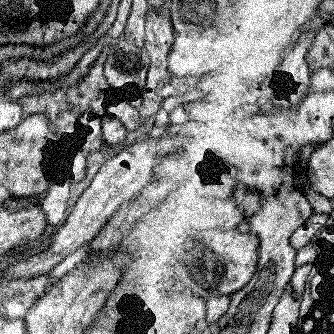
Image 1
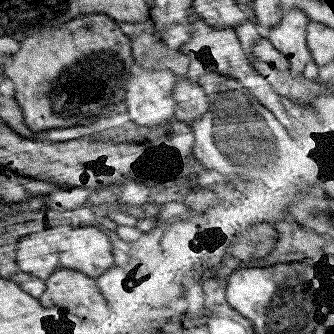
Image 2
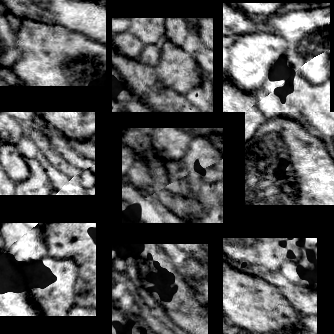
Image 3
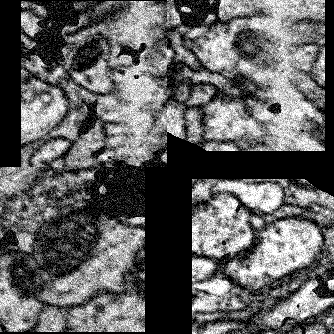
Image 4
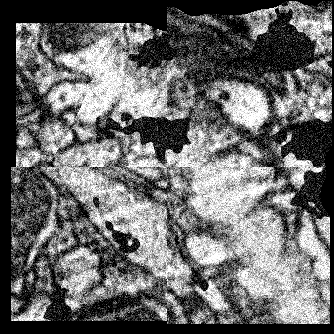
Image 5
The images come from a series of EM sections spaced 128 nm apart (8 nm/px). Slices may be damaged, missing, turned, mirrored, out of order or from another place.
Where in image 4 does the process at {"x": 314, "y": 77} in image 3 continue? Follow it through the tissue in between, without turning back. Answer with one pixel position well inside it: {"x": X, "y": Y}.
{"x": 50, "y": 326}

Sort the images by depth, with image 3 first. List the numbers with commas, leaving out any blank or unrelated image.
3, 2, 5, 4, 1

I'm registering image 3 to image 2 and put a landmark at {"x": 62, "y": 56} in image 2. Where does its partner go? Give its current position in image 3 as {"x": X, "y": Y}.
{"x": 308, "y": 170}

